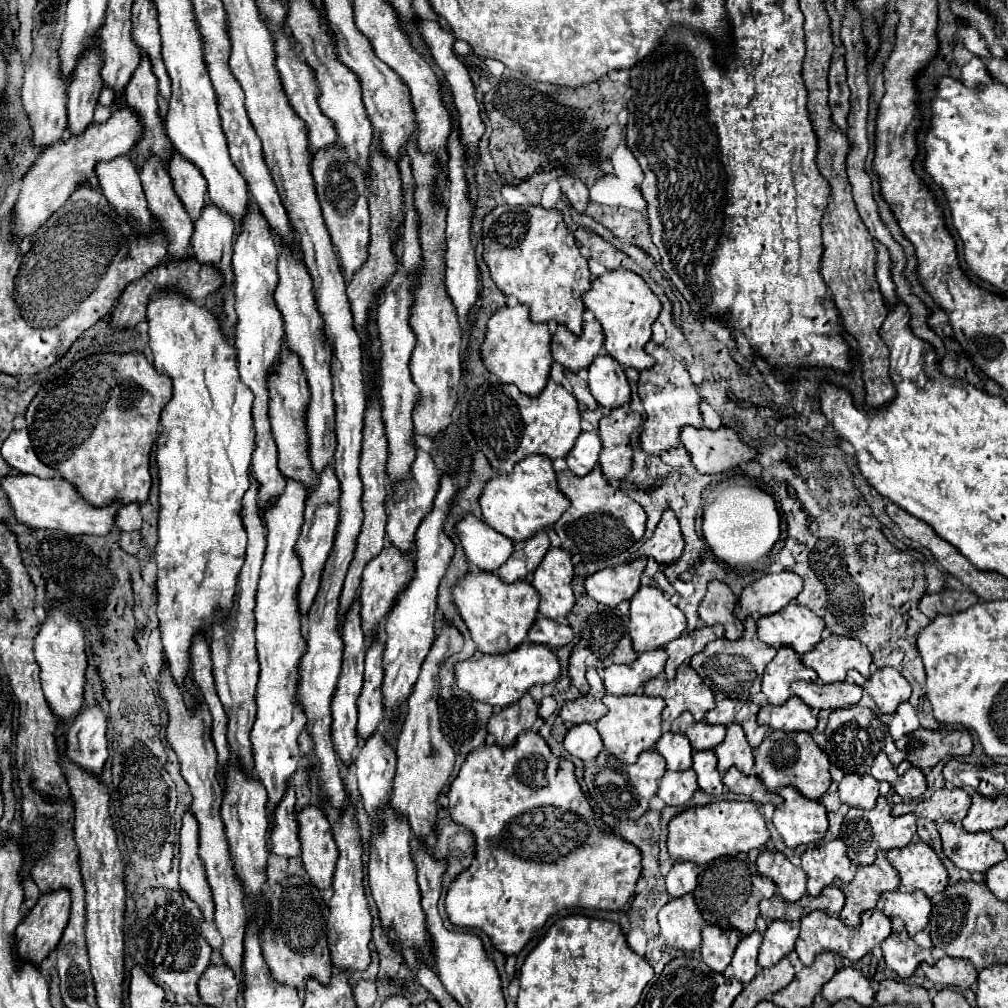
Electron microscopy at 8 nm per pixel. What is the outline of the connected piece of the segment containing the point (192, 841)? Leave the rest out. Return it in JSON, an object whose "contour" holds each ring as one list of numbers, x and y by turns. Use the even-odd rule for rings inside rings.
{"contour":[[190,811,182,815,180,829,180,889,200,907,206,919,212,919,212,891,198,857,198,821]]}

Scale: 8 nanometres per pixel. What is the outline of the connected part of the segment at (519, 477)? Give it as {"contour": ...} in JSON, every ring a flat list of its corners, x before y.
{"contour":[[532,455,516,463,514,471,500,473,494,479,490,479,482,491,480,507,482,507,484,521,492,529,518,543,532,537,532,533,552,527,562,517,562,513,570,507,570,501,558,489,552,461,544,455]]}

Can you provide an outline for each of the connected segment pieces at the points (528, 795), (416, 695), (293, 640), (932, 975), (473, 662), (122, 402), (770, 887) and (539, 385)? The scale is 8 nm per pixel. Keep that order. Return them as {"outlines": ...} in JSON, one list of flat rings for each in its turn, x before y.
{"outlines":[[[528,731,528,733,522,733,516,741,516,745,510,745,508,749,504,747,498,747,498,745,482,745,480,749,474,749,466,761,462,763,462,769,458,773,458,777,452,781,450,785,450,791,448,791,448,799,450,799,450,817,468,827,474,837,476,837,476,855,470,863,470,867,466,871,462,871,456,881,452,883,448,895,446,895,446,913,448,913,448,919,456,925,456,927,474,927,474,929,482,929,494,943,494,947,504,953,504,955,516,955,530,939,534,933,538,933,546,921,556,915,558,911,562,909,574,909,574,907,580,907,580,909,602,909,602,911,620,911,626,901,634,895,634,887,636,887,636,881,640,879,642,875,642,853,636,845,624,841,622,837,610,833,610,831,602,831,598,825,596,825,596,815,590,807,590,803,586,801,584,793,582,793,582,787,574,775,574,763,564,759,564,757,556,757,548,743,534,731]],[[442,621,440,629,438,629,438,637,434,639,430,653,424,659,420,677,408,699,408,713,404,717,404,725,402,725,398,745,396,745,398,765,396,765,396,777,394,777,390,805,408,817,412,833,420,839,426,839,434,831,436,809,438,809,436,799,454,769,454,749,444,739,442,729,440,729,440,715,438,715,440,679,438,679,438,673,440,673,442,663,452,653,458,653,462,647,464,647,464,637,456,629,456,625,452,625,450,621]],[[286,477,284,493,278,495,264,509,266,537,268,547,264,555,264,565,256,591,256,641,258,641,258,661,260,661,260,681,256,691,258,715,250,733,252,751,254,751,254,773,262,781,268,791,268,815,274,809,276,801,284,795,284,789,296,771,300,761,298,735,304,729,304,713,300,713,300,705,296,705,294,689,296,689,296,669,298,661,306,651,306,641,302,637,302,613,298,605,298,587,302,581,302,565,296,553,296,541,300,535,300,527,304,521,308,489,300,481,292,481]],[[942,957,934,965,922,963,922,971,932,983,954,985,960,989,970,989,978,979,976,967,960,957]],[[524,641,518,649,514,649,510,653,472,657,472,659,456,665,456,683,460,689,472,693,472,697,476,697,476,701,488,703,496,709,504,709,508,705,514,705,520,697,524,697,530,691,530,687,556,683,560,673,562,673,562,669,560,669,558,657,552,653,552,649]],[[98,353,76,361,70,369,48,381,26,409,28,433,40,461,70,481,78,495,94,505,146,503,150,493,150,451,158,437,160,413,172,399,172,383,160,375,140,353]],[[748,855,720,857,702,867,698,875,698,885,692,895,702,913,702,919,708,925,716,925,720,929,736,929,742,935,748,935,756,929,756,917,760,915,758,903,762,899,774,897,776,885,772,879,758,873,756,865,748,859]],[[528,305,502,307,496,311,486,325,486,339,482,343,482,359,490,373,494,373,502,383,516,385,522,393,536,397,550,379,552,357,552,335,546,323,530,321]]]}

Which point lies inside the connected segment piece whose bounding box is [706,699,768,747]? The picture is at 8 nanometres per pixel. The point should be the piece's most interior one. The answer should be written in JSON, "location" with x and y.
{"location":[727,711]}

